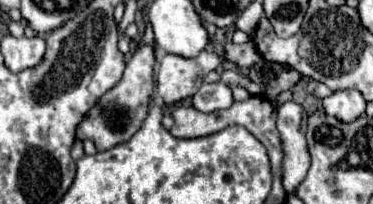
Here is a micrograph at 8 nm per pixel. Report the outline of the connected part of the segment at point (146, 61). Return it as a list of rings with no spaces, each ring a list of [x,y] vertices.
[[[137,49],[133,53],[133,59],[127,63],[123,79],[119,85],[109,89],[85,115],[85,119],[77,127],[79,137],[91,137],[97,151],[107,151],[119,143],[125,143],[129,137],[133,137],[139,127],[143,125],[147,113],[149,113],[149,103],[151,99],[145,99],[149,95],[149,87],[155,77],[155,59],[149,49]]]

